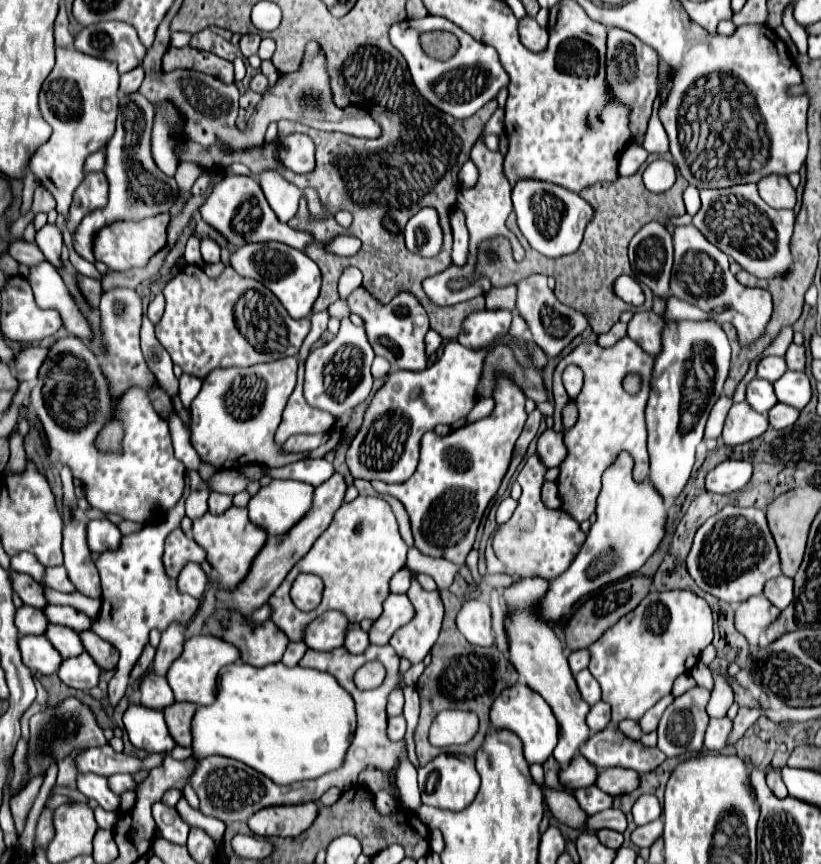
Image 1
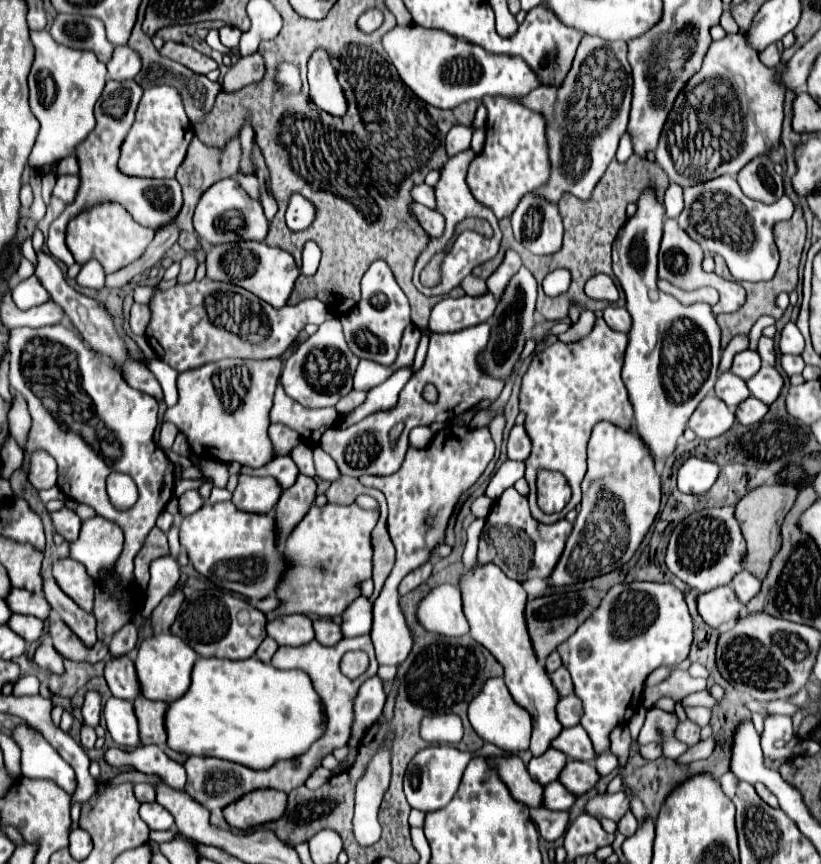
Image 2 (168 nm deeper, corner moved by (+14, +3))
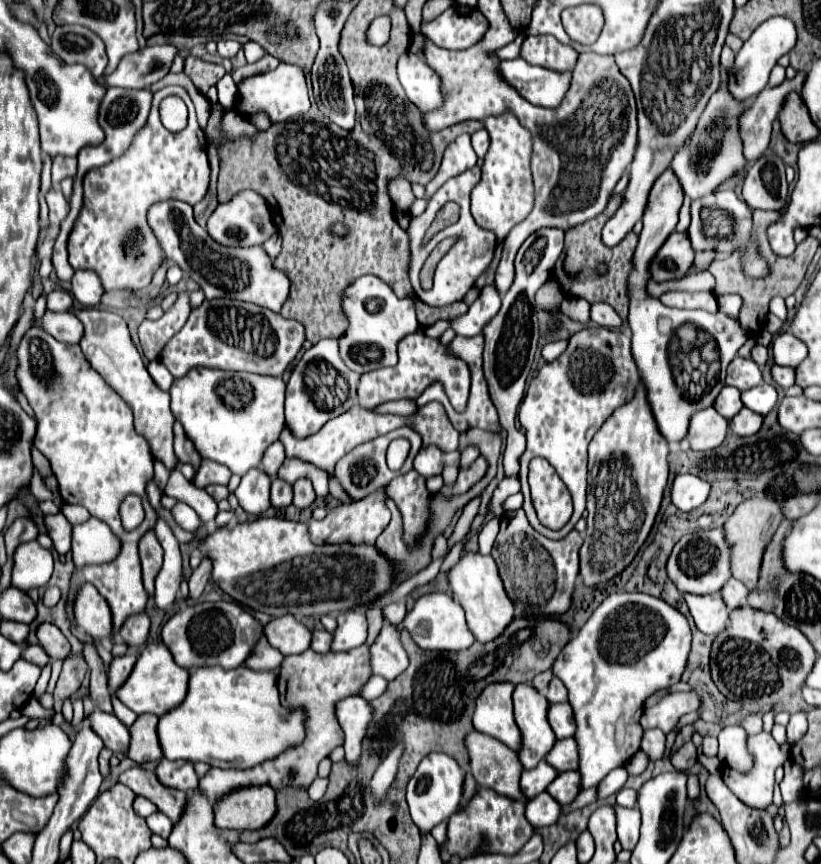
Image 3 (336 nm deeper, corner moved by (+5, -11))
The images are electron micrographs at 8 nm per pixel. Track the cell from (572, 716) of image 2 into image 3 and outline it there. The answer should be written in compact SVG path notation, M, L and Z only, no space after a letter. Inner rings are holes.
M551 704L549 706L549 724L559 740L571 738L575 734L575 716L571 704Z

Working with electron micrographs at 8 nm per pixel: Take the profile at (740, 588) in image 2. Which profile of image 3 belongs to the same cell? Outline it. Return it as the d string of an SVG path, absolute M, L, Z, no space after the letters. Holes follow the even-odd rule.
M731 578L723 590L721 596L725 600L725 604L729 606L729 610L737 610L739 606L747 606L747 598L749 598L749 590L735 578Z

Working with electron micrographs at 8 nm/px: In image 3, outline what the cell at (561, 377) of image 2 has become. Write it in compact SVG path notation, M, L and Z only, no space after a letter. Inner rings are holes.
M587 326L569 338L567 350L555 360L537 372L531 380L523 402L519 404L519 422L525 428L527 436L527 450L521 456L521 492L525 496L523 510L531 522L531 526L553 540L565 538L581 518L585 510L585 492L587 492L587 446L593 440L595 432L603 426L603 422L621 406L631 402L639 386L639 372L635 360L631 356L631 332L627 328L607 330L601 326ZM573 378L599 378L599 392L581 392ZM531 458L545 458L557 470L559 478L567 484L571 492L572 502L575 504L569 522L559 530L547 530L541 526L533 502L531 490L527 482L529 462Z

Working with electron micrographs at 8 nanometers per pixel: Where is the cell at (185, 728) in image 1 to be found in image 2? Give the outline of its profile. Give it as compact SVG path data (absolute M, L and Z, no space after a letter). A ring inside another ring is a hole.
M136 698L132 704L134 704L136 720L138 720L140 744L142 746L146 746L146 744L164 746L166 744L166 730L164 730L166 704L150 702L146 698Z

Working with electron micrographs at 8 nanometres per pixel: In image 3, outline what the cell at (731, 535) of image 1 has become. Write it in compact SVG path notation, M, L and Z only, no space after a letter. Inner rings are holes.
M723 526L713 528L713 530L699 530L699 532L683 536L675 544L669 556L667 574L681 592L689 592L689 594L719 592L725 586L725 582L731 578L731 548L727 546Z

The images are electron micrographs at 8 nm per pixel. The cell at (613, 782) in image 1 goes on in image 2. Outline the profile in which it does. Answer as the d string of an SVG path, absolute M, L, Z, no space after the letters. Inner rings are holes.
M568 760L566 766L562 768L558 782L572 792L574 796L584 794L586 790L590 790L596 782L598 782L598 772L590 762L580 762L580 760Z

